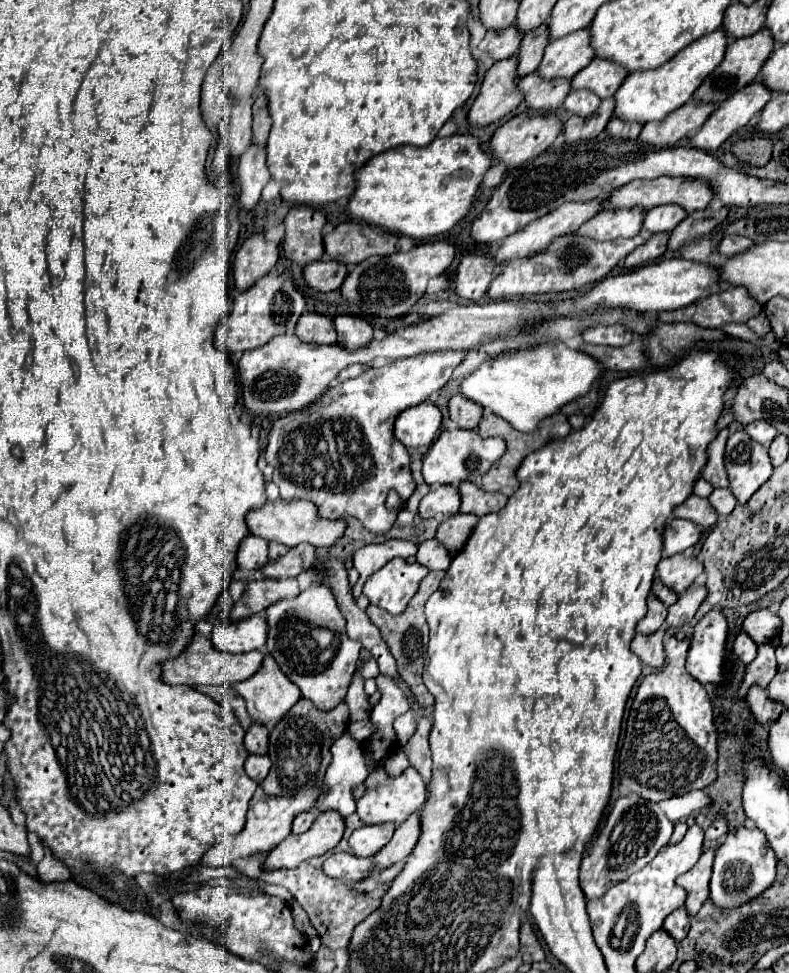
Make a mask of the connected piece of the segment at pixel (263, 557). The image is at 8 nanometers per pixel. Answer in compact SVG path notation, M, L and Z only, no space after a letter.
M250 534L250 538L240 544L236 560L240 570L262 570L268 562L268 542Z

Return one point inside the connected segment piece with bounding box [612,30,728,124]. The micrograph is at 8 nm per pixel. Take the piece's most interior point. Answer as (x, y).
(649, 96)

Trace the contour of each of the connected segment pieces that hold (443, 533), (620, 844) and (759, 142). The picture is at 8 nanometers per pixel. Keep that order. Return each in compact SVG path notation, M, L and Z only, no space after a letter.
M458 512L458 514L450 516L448 520L444 520L438 526L436 540L440 544L444 544L448 548L448 552L454 556L454 554L458 554L464 548L464 544L470 538L470 534L472 534L476 524L478 524L478 516Z
M638 794L618 798L606 818L604 828L600 830L596 842L590 846L580 866L580 888L586 894L586 900L602 898L610 886L642 870L658 854L658 850L668 844L672 834L670 826L670 820L658 804L646 802Z
M750 136L732 146L736 160L744 166L766 166L772 156L772 144L766 136Z

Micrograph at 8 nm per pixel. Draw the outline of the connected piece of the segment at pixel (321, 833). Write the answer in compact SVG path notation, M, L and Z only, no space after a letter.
M324 812L316 816L310 830L300 836L286 836L274 850L264 858L264 870L296 868L302 860L320 856L332 850L344 834L344 820L338 812Z

